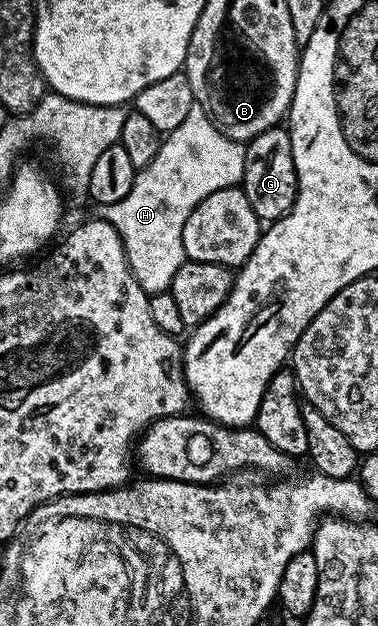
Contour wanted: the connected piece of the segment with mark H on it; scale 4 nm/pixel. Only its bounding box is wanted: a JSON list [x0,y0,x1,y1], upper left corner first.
[101,103,245,294]

